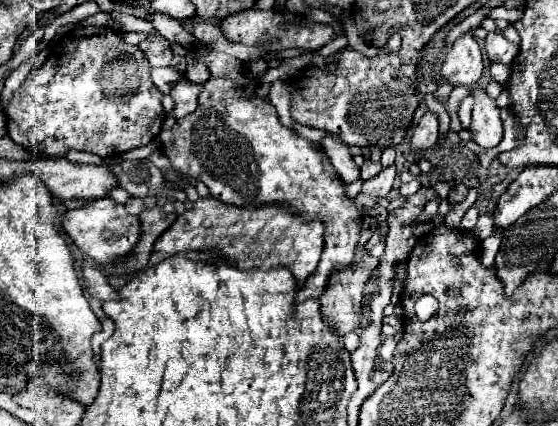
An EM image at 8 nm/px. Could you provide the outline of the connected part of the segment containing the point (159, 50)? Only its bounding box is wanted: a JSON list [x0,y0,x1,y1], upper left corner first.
[139,36,171,66]

